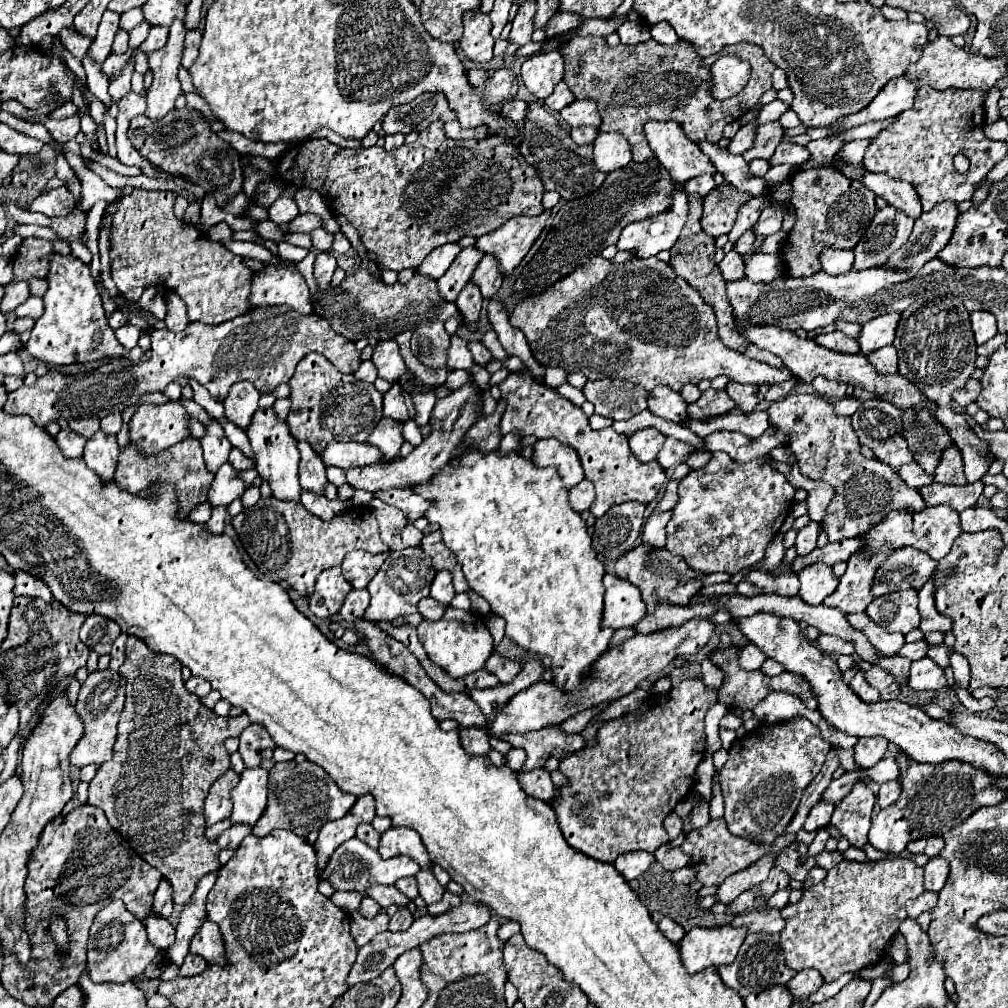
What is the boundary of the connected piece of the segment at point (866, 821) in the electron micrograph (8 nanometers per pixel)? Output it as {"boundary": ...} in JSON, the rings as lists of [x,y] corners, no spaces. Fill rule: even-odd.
{"boundary":[[[858,781],[854,789],[842,801],[836,803],[832,825],[838,827],[842,835],[850,841],[850,845],[856,849],[864,849],[864,845],[868,843],[874,801],[874,793],[868,789],[868,785],[864,781]]]}

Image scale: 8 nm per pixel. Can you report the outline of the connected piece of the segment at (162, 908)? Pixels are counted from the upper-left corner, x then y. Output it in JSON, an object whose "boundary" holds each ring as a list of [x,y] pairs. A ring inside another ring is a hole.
{"boundary":[[[162,879],[156,895],[154,895],[154,905],[152,905],[152,913],[162,917],[162,919],[168,919],[170,913],[172,913],[172,887],[166,879]]]}

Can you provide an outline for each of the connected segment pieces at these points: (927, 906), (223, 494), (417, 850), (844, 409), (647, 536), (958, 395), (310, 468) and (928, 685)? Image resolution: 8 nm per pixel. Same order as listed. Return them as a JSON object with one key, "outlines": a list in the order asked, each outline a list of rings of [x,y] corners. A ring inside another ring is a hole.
{"outlines":[[[[924,891],[920,897],[910,899],[910,903],[906,903],[908,917],[910,917],[910,919],[918,919],[920,913],[924,913],[924,911],[932,911],[934,905],[936,905],[936,901],[938,901],[938,893]]],[[[224,463],[222,469],[216,473],[214,483],[210,487],[208,493],[208,503],[212,507],[220,507],[220,505],[230,505],[234,499],[242,497],[244,493],[244,483],[238,477],[238,471],[234,471],[230,467],[230,463]]],[[[390,827],[382,833],[380,847],[378,847],[382,859],[392,859],[396,855],[410,855],[420,863],[422,869],[430,869],[428,853],[420,841],[420,835],[406,827]]],[[[846,397],[846,399],[836,401],[836,403],[834,403],[834,409],[836,409],[838,415],[854,415],[860,405],[862,405],[860,399],[856,399],[856,397]]],[[[658,511],[652,513],[644,525],[644,535],[642,541],[652,547],[664,547],[666,541],[666,523],[670,521],[672,511]]],[[[970,377],[962,389],[954,391],[954,401],[956,401],[956,405],[960,405],[960,407],[966,407],[968,403],[976,401],[976,397],[978,397],[980,389],[982,389],[982,387],[980,387],[980,381]]],[[[300,441],[298,443],[298,451],[302,455],[302,459],[300,459],[300,485],[302,485],[302,489],[322,495],[324,493],[324,485],[328,483],[326,465],[314,453],[310,443],[302,443]]],[[[928,657],[912,663],[908,685],[916,691],[940,691],[948,687],[944,671],[938,669],[938,665]]]]}

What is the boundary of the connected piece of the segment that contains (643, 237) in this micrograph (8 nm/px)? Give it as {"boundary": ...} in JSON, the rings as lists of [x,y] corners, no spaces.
{"boundary":[[[684,191],[672,195],[672,207],[662,215],[648,217],[644,221],[630,223],[618,243],[618,251],[634,251],[636,257],[658,255],[664,249],[672,249],[688,215],[688,199]]]}

